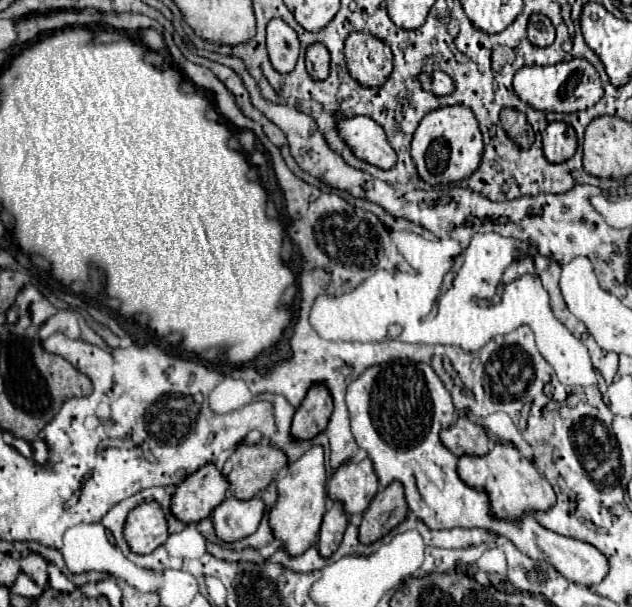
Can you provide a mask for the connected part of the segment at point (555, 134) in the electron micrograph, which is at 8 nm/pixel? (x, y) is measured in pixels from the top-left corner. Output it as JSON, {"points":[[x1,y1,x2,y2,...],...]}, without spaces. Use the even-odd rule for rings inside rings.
{"points":[[561,120,549,122,549,126,543,132,543,150,547,160,563,162,575,154,575,148,577,148,575,128,571,128]]}

